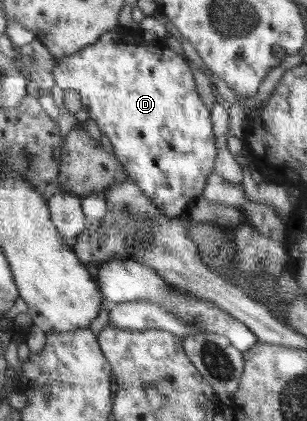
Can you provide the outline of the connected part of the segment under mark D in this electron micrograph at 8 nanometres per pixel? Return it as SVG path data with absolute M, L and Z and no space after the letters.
M115 28L101 36L99 42L68 58L55 60L52 75L61 90L77 90L85 116L95 120L101 134L109 138L113 153L124 165L128 177L136 182L163 215L181 215L189 204L203 196L216 157L211 116L197 94L189 66L174 50L145 44L135 46L125 34L121 34L121 30Z

